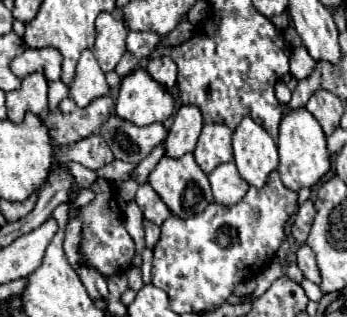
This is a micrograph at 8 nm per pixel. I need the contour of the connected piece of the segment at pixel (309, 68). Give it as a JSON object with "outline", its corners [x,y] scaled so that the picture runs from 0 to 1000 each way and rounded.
{"outline":[[[862,145],[833,177],[833,211],[833,233],[824,233],[807,249],[824,265],[841,243],[856,246],[856,252],[885,246],[908,221],[908,189],[885,170],[885,158],[873,158],[873,145]]]}

